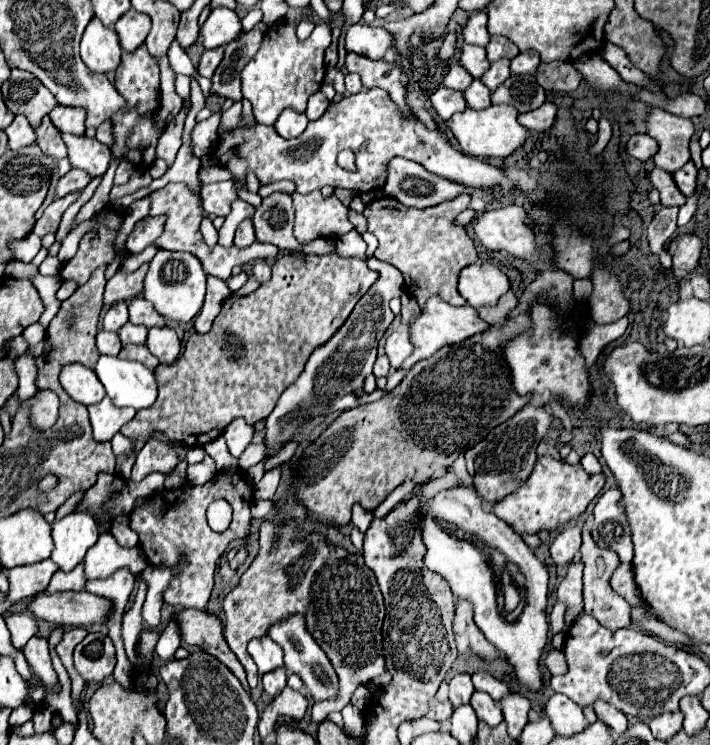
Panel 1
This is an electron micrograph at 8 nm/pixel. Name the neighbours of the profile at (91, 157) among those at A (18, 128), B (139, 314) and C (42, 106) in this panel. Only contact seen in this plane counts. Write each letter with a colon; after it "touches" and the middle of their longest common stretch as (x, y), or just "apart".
A: apart
B: apart
C: apart

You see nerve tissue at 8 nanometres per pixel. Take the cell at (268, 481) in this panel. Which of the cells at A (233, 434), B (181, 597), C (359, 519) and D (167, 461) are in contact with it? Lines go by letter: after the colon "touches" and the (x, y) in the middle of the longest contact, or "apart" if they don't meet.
A: apart
B: touches (252, 492)
C: apart
D: apart

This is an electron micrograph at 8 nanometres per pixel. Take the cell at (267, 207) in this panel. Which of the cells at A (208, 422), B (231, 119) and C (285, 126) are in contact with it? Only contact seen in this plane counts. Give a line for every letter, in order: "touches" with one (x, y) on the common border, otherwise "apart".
A: touches (288, 252)
B: apart
C: apart

